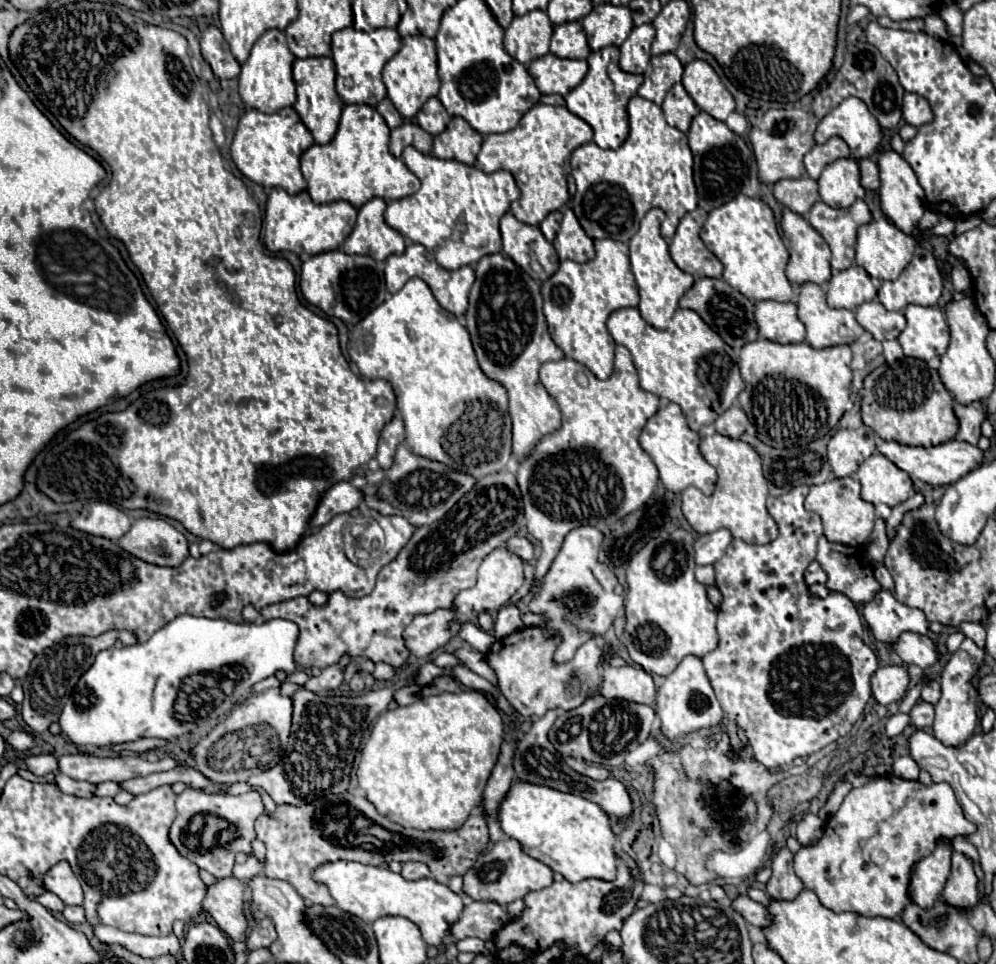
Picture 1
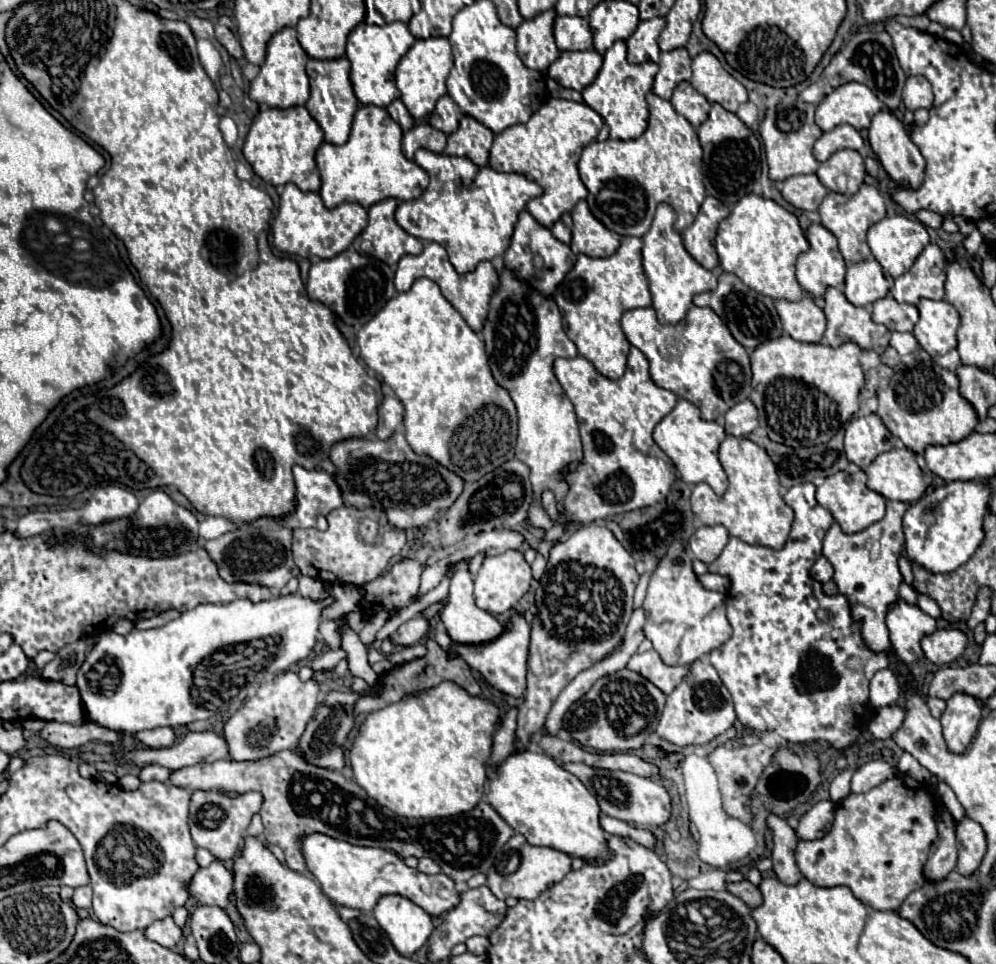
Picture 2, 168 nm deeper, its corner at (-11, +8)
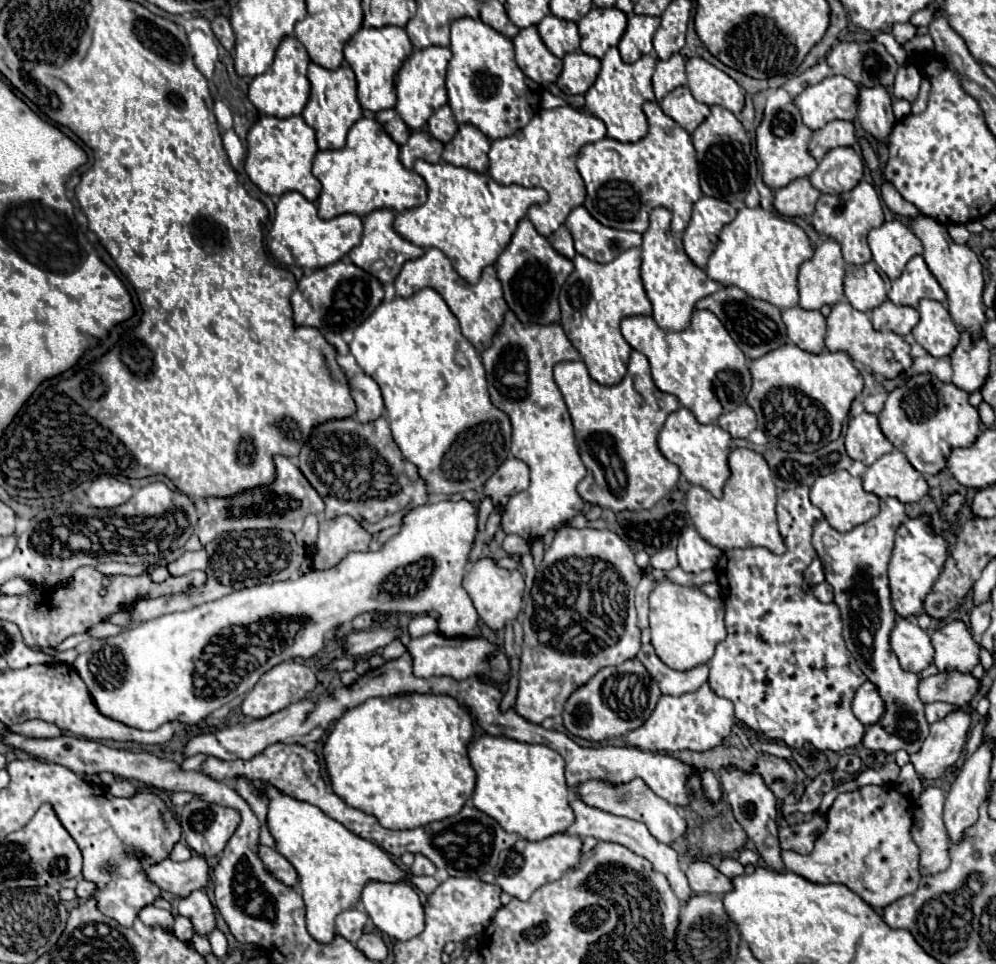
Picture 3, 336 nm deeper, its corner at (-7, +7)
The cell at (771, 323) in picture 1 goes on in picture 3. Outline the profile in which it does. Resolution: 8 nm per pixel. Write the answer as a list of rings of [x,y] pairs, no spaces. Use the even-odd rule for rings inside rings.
[[[791,307],[781,311],[783,321],[787,325],[789,341],[809,353],[825,351],[825,331],[827,323],[821,311],[805,311],[801,307]]]

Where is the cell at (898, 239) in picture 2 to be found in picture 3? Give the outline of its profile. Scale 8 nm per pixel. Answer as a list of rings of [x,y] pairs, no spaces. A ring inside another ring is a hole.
[[[887,221],[881,227],[871,229],[869,247],[873,251],[873,261],[891,281],[903,273],[911,257],[923,253],[921,241],[901,221]]]

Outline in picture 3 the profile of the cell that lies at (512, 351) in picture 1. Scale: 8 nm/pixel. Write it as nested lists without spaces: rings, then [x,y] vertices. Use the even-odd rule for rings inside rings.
[[[509,311],[481,359],[487,371],[491,401],[509,415],[513,425],[511,453],[531,469],[529,487],[507,501],[501,529],[507,535],[515,533],[527,543],[533,543],[547,531],[557,531],[561,525],[569,523],[585,505],[577,493],[577,485],[587,475],[587,469],[575,445],[575,433],[563,395],[553,379],[553,367],[561,361],[577,361],[579,351],[571,345],[561,325],[523,325]]]

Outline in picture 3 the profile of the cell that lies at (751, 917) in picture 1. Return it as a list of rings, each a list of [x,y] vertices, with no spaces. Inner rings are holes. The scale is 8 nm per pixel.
[[[691,861],[687,871],[685,871],[689,885],[695,893],[715,893],[715,895],[723,895],[727,891],[731,891],[731,881],[729,877],[725,877],[721,871],[717,871],[711,863],[707,861]]]

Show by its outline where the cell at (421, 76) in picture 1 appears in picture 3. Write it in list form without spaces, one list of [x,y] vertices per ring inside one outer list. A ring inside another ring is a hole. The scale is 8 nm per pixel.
[[[427,47],[421,51],[413,51],[413,55],[403,63],[397,75],[397,105],[401,119],[411,127],[411,131],[419,131],[427,125],[427,119],[433,111],[447,103],[447,89],[445,89],[445,71],[451,59],[451,51],[447,47]]]

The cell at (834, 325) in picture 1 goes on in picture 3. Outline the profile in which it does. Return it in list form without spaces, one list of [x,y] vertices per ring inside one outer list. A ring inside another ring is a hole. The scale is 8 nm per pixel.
[[[837,303],[831,309],[831,315],[827,317],[827,337],[825,345],[829,351],[845,351],[853,361],[859,361],[875,375],[881,375],[883,379],[895,379],[903,375],[911,365],[911,345],[907,345],[899,335],[895,333],[881,333],[871,327],[871,321],[867,313],[855,311],[849,303]]]

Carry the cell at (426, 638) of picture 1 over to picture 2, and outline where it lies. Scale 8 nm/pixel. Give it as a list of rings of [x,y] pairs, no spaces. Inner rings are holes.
[[[415,616],[413,620],[399,626],[399,630],[391,636],[391,642],[401,644],[401,646],[413,646],[417,642],[423,642],[427,638],[429,630],[431,630],[429,620],[423,616]]]

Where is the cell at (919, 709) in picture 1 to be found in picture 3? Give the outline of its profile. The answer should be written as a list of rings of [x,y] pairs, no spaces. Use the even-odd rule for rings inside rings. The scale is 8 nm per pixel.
[[[929,703],[925,705],[925,715],[927,715],[927,721],[929,723],[935,723],[943,717],[947,717],[951,711],[959,711],[961,707],[955,707],[951,703]]]

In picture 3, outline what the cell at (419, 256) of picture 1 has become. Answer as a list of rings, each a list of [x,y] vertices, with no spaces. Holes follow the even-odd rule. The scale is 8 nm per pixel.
[[[427,249],[423,257],[415,261],[407,261],[399,277],[395,279],[395,289],[399,297],[411,297],[413,293],[425,287],[435,289],[445,299],[453,315],[459,319],[463,335],[473,343],[473,347],[479,353],[483,353],[491,345],[491,335],[495,335],[495,327],[503,323],[503,315],[507,311],[507,303],[503,299],[503,291],[501,291],[501,283],[499,283],[495,267],[485,267],[479,283],[469,285],[457,275],[457,271],[451,267],[451,261],[439,249]]]

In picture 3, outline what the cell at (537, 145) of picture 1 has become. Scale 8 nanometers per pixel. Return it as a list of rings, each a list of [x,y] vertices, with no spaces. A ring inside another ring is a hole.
[[[569,105],[539,111],[525,129],[517,131],[511,137],[491,141],[489,151],[489,175],[501,185],[525,185],[541,187],[549,193],[549,201],[543,205],[533,205],[527,213],[539,235],[549,237],[559,225],[565,223],[571,209],[579,207],[585,201],[583,179],[575,167],[577,153],[583,145],[603,139],[607,133],[605,123],[591,115],[577,111]]]

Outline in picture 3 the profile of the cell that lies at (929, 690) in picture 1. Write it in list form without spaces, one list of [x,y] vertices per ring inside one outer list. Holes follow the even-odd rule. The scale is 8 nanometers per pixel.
[[[939,673],[935,677],[925,677],[919,681],[919,699],[923,703],[945,701],[953,705],[967,705],[979,691],[979,681],[969,673]]]

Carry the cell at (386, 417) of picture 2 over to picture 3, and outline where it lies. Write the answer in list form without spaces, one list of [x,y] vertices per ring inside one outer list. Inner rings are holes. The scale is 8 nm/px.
[[[359,373],[359,375],[349,377],[349,387],[351,387],[351,395],[357,405],[357,411],[353,415],[357,421],[367,423],[383,415],[385,407],[383,407],[379,385],[369,375]]]

